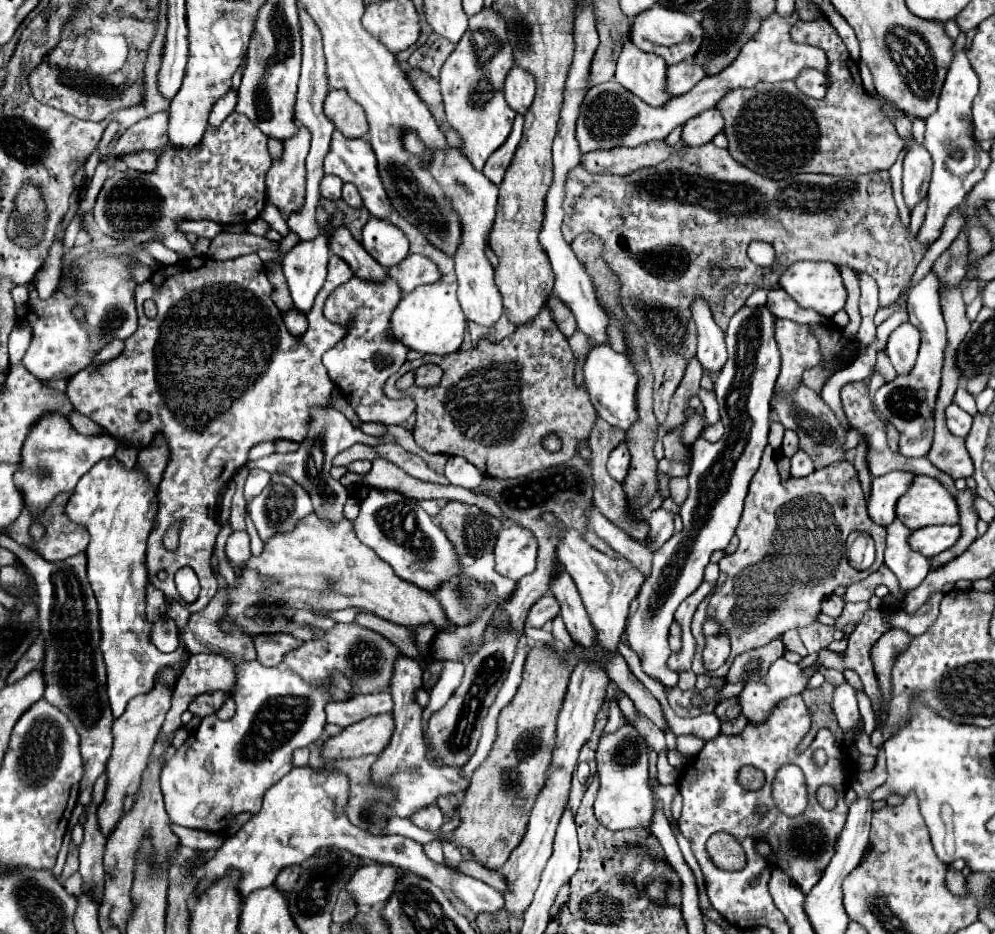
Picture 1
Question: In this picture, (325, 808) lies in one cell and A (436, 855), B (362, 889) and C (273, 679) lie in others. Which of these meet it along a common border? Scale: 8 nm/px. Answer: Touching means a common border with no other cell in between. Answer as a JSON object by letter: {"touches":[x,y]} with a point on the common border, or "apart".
{"A":{"touches":[431,858]},"B":{"touches":[390,865]},"C":{"touches":[269,788]}}

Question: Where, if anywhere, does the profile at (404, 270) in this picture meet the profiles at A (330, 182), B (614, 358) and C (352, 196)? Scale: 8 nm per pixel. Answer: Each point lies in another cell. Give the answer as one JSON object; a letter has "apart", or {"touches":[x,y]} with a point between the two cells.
{"A":"apart","B":"apart","C":"apart"}

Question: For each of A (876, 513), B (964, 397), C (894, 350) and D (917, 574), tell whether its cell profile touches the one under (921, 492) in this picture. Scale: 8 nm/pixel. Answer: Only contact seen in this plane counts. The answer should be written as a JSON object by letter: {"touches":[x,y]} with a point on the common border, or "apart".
{"A":{"touches":[901,495]},"B":"apart","C":"apart","D":{"touches":[904,524]}}

